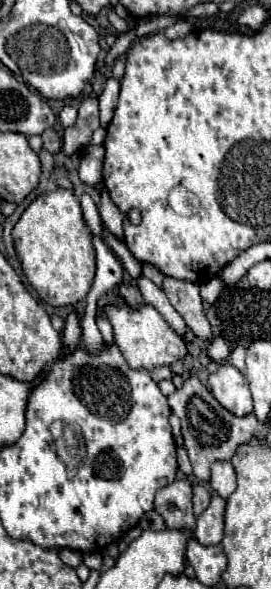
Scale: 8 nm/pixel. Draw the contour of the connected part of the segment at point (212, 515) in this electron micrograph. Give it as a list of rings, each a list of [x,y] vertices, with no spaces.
[[[219,495],[211,497],[209,507],[197,517],[195,539],[201,545],[219,545],[223,539],[223,519],[225,519],[225,499]]]

